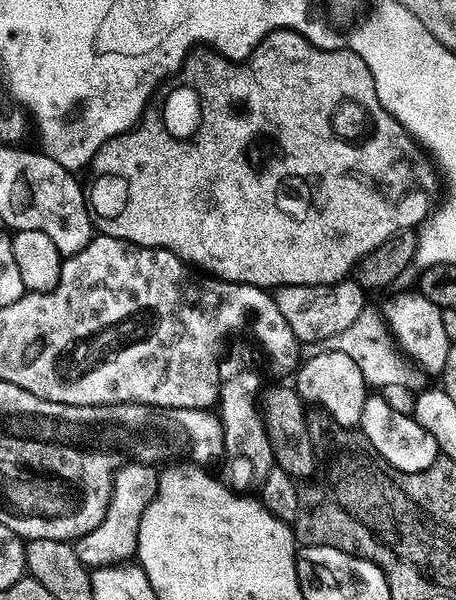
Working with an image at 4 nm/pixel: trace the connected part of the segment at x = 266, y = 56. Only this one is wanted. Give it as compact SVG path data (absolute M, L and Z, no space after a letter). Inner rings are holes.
M293 29L268 33L253 48L253 54L240 63L229 61L208 47L190 53L180 69L154 93L141 120L123 135L112 137L99 147L91 162L92 169L93 182L87 185L87 204L98 234L148 249L166 249L210 277L254 285L266 291L276 291L283 285L333 285L346 280L379 243L387 243L391 235L404 229L416 230L434 212L437 177L439 181L434 158L386 111L383 103L379 103L371 71L356 48L319 49Z

